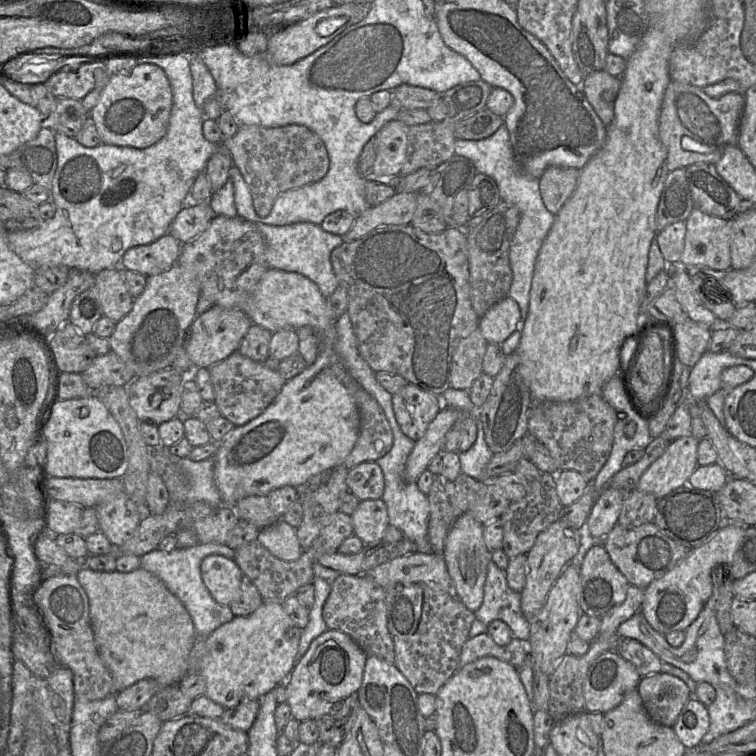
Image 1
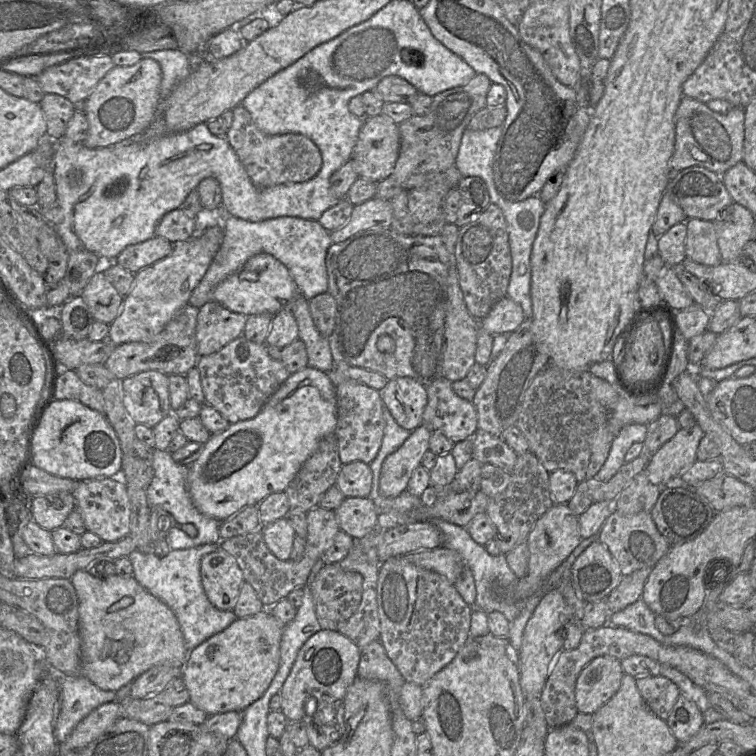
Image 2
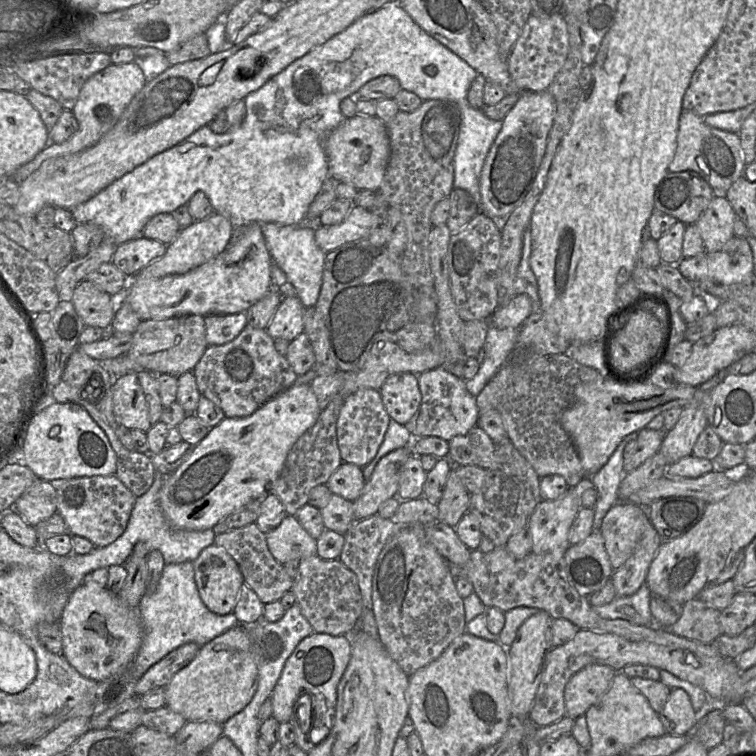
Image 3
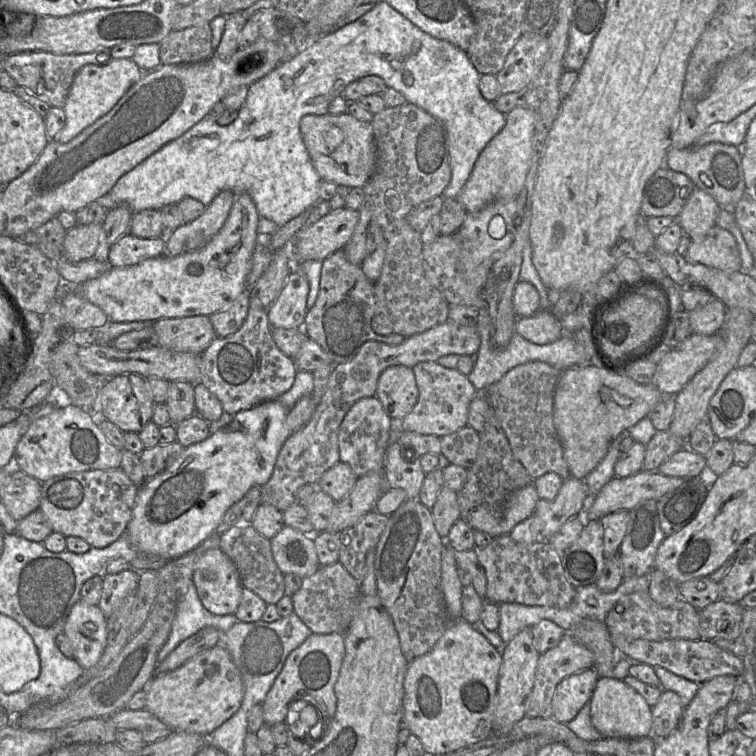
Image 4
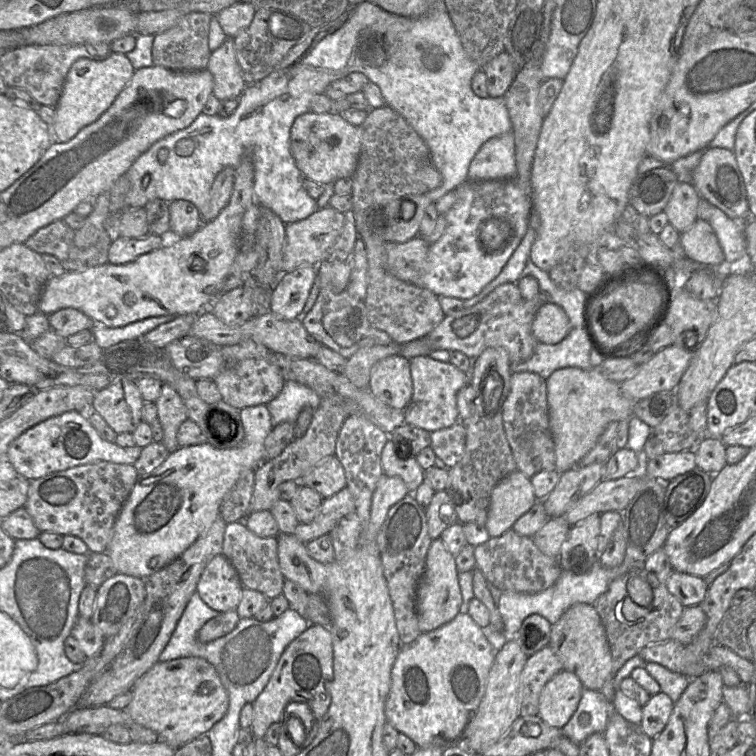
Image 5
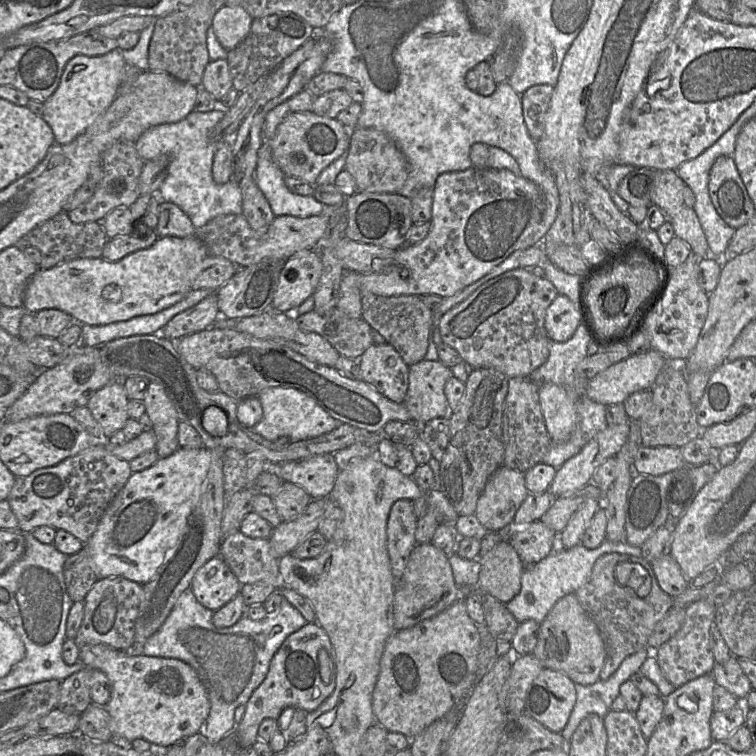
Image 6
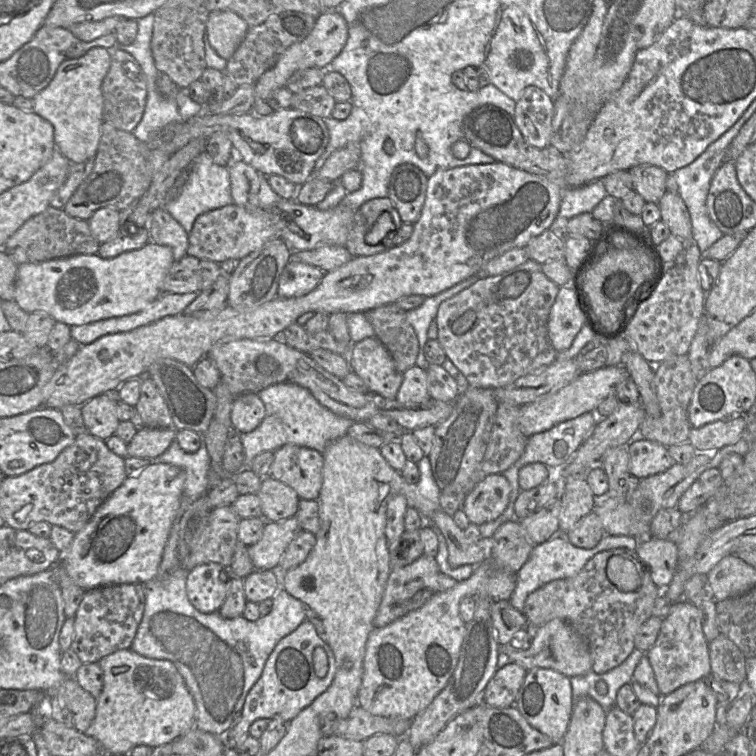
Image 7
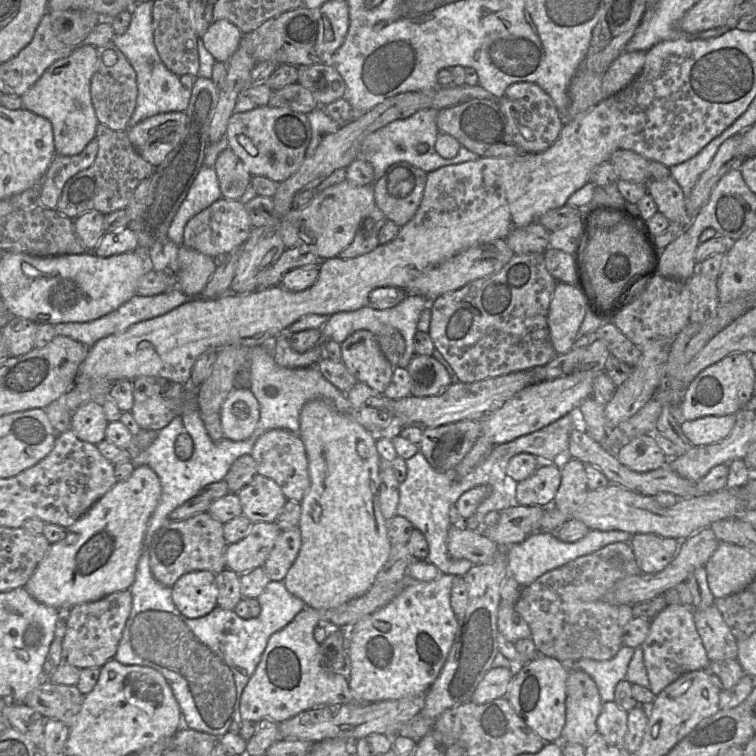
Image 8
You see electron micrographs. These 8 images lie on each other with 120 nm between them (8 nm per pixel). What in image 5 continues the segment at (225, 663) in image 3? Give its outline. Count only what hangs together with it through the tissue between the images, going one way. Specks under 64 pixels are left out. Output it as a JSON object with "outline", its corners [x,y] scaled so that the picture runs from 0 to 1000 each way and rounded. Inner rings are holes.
{"outline":[[[265,869],[209,874],[177,906],[175,927],[163,939],[183,958],[208,970],[212,979],[234,991],[262,976],[300,943],[303,921],[280,878]]]}

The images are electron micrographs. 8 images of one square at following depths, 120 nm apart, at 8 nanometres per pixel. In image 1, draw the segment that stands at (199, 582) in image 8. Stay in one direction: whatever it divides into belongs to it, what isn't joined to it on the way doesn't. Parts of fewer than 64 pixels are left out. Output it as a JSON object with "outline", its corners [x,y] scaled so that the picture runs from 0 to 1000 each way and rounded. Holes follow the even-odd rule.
{"outline":[[[282,733],[266,745],[267,767],[280,790],[303,802],[317,788],[321,758],[310,739]]]}

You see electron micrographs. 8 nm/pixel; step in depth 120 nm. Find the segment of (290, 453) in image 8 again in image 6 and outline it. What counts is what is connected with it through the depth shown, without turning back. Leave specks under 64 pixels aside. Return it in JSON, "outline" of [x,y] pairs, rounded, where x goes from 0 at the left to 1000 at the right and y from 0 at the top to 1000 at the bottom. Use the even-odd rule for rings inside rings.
{"outline":[[[425,601],[390,611],[378,611],[360,619],[374,636],[399,644],[413,659],[434,659],[448,618],[442,601]]]}

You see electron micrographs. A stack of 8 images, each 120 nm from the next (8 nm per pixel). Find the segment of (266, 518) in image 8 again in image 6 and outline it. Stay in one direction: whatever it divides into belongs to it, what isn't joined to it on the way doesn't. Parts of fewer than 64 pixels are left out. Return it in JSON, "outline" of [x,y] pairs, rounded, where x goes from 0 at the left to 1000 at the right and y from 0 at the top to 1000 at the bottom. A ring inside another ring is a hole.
{"outline":[[[376,636],[361,663],[373,689],[382,689],[401,679],[413,659],[396,642]]]}

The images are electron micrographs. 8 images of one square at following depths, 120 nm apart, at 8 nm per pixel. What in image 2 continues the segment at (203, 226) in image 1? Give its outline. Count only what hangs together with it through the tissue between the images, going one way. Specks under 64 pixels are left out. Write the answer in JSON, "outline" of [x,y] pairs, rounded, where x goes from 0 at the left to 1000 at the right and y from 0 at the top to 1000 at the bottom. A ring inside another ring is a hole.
{"outline":[[[241,276],[229,278],[210,292],[205,312],[226,321],[243,320],[261,308],[261,288],[251,287]]]}

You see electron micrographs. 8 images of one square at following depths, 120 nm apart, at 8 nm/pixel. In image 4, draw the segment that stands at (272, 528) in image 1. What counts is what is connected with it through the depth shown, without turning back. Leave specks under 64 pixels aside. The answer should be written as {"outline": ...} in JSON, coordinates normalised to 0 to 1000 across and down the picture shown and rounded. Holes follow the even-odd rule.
{"outline":[[[376,694],[357,717],[361,738],[374,759],[386,758],[401,766],[423,750],[410,708]]]}

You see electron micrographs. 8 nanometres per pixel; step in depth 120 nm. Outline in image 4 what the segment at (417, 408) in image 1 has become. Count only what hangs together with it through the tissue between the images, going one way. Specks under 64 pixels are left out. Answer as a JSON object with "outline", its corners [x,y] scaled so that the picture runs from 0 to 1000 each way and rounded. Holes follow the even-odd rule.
{"outline":[[[522,483],[511,487],[503,495],[496,524],[520,558],[532,557],[545,544],[553,522],[545,487]]]}

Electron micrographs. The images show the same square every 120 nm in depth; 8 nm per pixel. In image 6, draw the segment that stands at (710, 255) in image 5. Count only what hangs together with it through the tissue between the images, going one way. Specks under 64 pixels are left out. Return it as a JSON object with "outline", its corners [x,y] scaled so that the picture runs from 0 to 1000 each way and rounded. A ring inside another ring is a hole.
{"outline":[[[902,272],[899,278],[884,287],[882,291],[892,300],[893,312],[905,317],[917,335],[927,341],[939,339],[933,310],[917,275]]]}

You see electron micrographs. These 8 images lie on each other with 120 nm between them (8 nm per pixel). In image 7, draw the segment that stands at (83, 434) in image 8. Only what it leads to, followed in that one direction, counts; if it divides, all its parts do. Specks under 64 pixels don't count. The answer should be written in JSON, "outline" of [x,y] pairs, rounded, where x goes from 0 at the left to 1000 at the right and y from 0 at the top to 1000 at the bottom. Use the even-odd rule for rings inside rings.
{"outline":[[[138,520],[111,533],[106,541],[116,573],[140,582],[151,575],[159,560],[155,552],[156,526],[149,520]]]}

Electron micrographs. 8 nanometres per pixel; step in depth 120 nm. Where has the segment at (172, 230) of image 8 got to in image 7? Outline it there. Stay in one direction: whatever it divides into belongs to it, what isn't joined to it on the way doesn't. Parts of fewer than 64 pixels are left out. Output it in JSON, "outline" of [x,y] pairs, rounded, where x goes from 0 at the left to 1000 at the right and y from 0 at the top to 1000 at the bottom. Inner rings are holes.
{"outline":[[[270,200],[254,216],[247,241],[235,261],[218,275],[242,303],[250,308],[258,290],[263,284],[307,269],[302,222],[284,217],[278,205]]]}

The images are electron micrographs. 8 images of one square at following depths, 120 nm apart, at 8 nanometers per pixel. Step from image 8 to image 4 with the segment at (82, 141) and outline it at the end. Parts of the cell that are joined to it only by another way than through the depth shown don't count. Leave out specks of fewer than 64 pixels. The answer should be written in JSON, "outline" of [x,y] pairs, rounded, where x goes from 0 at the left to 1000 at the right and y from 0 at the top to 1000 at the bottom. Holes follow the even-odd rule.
{"outline":[[[175,77],[147,78],[139,86],[111,86],[99,99],[87,136],[83,142],[87,163],[71,185],[89,189],[140,152],[189,101],[188,93]]]}

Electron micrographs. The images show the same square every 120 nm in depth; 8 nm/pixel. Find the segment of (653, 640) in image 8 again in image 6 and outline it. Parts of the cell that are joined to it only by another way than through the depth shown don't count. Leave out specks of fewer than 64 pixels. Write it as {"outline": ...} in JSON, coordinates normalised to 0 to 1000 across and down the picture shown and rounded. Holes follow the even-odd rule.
{"outline":[[[935,794],[914,798],[906,804],[906,819],[899,832],[878,852],[862,858],[877,894],[894,910],[926,894],[940,892],[946,873],[940,858],[939,829],[946,819],[947,804]]]}

